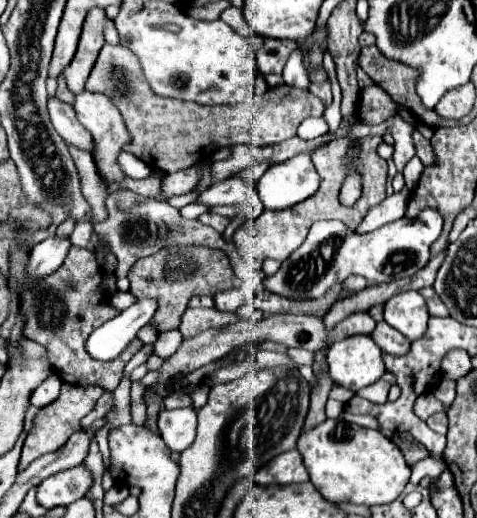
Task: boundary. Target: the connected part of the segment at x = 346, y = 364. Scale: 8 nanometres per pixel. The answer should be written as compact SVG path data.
M352 335L336 341L328 349L328 367L334 383L350 391L376 383L386 371L384 355L370 335Z

